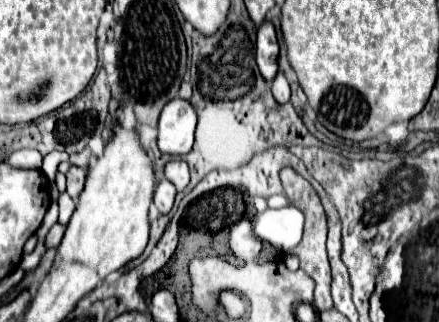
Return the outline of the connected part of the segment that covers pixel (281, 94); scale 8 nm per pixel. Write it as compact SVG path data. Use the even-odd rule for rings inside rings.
M279 72L275 76L275 80L271 82L271 88L273 88L273 98L279 102L279 104L287 104L289 102L289 82L287 78L283 76L283 72Z

